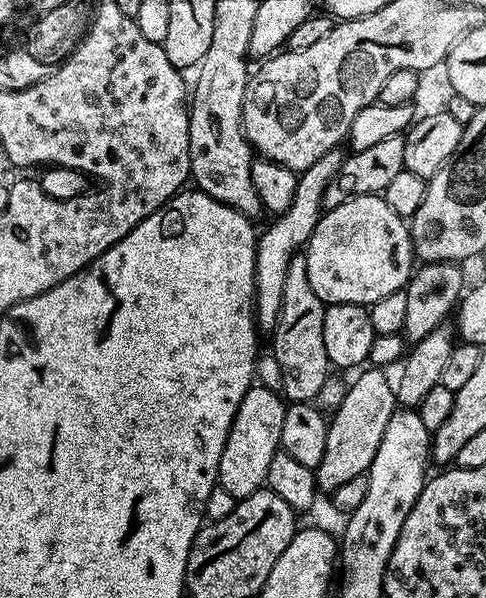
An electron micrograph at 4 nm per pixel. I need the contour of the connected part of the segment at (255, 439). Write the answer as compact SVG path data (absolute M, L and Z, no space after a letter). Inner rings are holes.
M260 385L250 387L243 401L238 403L239 413L235 413L231 433L227 433L227 445L223 445L223 457L219 457L218 484L238 500L265 487L271 457L281 450L283 415L287 403L274 388L273 391Z

